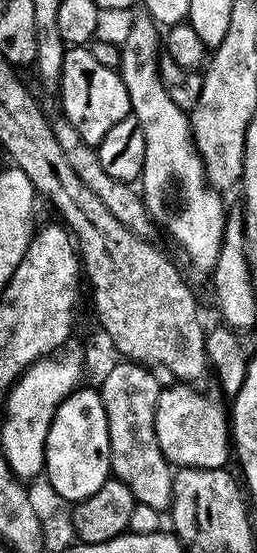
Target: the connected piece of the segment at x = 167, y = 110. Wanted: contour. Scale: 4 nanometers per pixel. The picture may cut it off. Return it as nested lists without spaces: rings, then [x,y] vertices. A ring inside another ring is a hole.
[[[142,17],[131,28],[127,31],[127,36],[124,37],[123,43],[121,42],[121,50],[119,52],[119,65],[118,72],[120,77],[125,81],[125,89],[129,93],[129,101],[131,102],[131,115],[134,119],[141,125],[141,133],[145,137],[145,165],[143,166],[143,174],[141,176],[141,196],[144,201],[144,205],[148,209],[148,213],[151,215],[151,219],[158,227],[158,230],[162,232],[163,235],[167,234],[181,250],[187,254],[187,259],[196,267],[199,271],[204,271],[204,273],[210,273],[215,270],[215,262],[217,257],[221,253],[221,245],[223,243],[223,230],[226,227],[226,214],[225,206],[223,207],[223,199],[218,190],[212,187],[210,183],[207,182],[207,174],[203,168],[203,162],[199,156],[199,152],[195,150],[194,142],[191,138],[191,120],[189,118],[188,112],[177,109],[177,104],[169,98],[169,93],[165,93],[165,85],[161,81],[161,73],[159,72],[159,61],[161,58],[161,31],[157,26],[154,19],[150,17]]]

